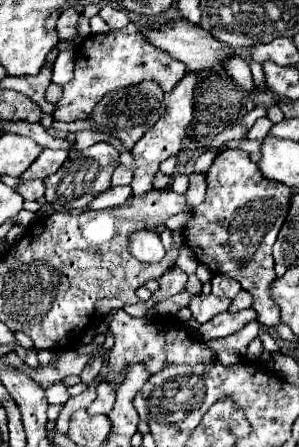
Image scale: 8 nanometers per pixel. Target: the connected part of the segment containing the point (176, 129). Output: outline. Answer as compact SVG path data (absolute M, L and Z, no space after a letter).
M187 73L179 83L177 87L173 87L173 91L165 93L165 99L167 99L167 113L135 143L131 155L133 155L133 161L135 161L135 177L133 177L133 183L131 183L131 189L133 189L133 195L135 197L141 197L145 193L149 193L153 189L151 181L153 181L153 175L157 173L159 169L159 163L165 161L167 157L171 155L177 155L179 149L181 149L181 143L183 143L183 137L187 133L187 125L191 123L193 119L193 89L195 89L195 75L193 73Z

